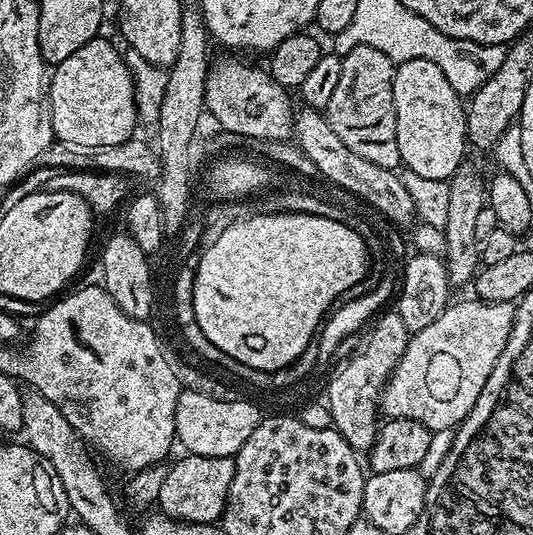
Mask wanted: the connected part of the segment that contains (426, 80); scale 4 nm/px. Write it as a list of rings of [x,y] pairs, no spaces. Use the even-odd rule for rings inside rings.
[[[414,58],[410,62],[402,62],[396,65],[394,74],[394,114],[398,122],[398,150],[400,151],[400,163],[407,171],[414,174],[422,174],[422,178],[438,178],[439,180],[451,180],[458,166],[465,163],[467,136],[466,104],[461,93],[446,82],[446,74],[434,62],[426,58]]]

